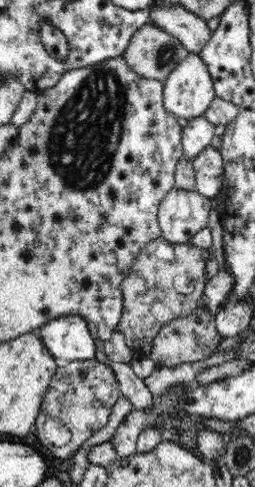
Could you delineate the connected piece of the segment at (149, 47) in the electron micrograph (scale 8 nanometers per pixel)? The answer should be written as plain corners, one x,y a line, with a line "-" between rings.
152,23
135,32
126,49
122,56
139,76
162,82
190,54
178,38

